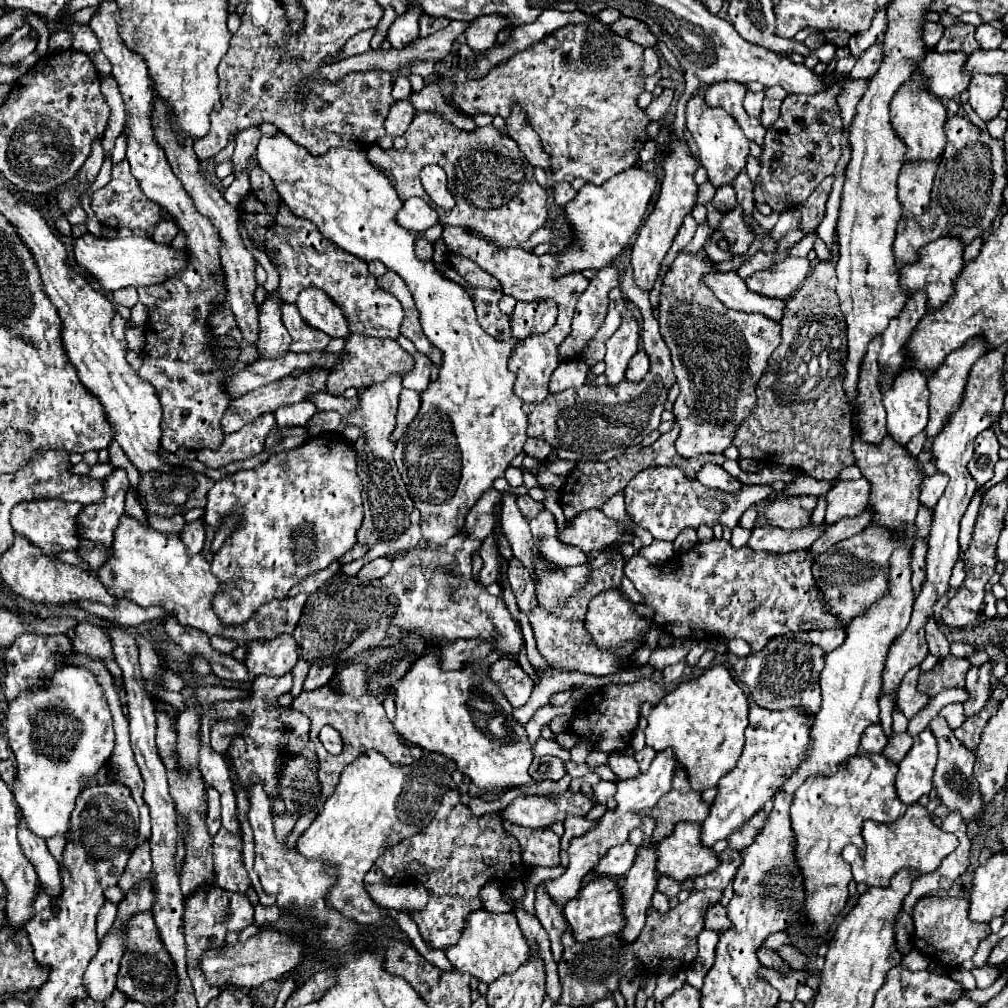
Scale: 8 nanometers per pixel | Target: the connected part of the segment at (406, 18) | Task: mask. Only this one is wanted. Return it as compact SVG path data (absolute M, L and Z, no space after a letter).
M407 8L405 14L397 16L387 32L387 40L393 48L405 48L413 40L419 38L419 16L423 12L417 12L417 8Z

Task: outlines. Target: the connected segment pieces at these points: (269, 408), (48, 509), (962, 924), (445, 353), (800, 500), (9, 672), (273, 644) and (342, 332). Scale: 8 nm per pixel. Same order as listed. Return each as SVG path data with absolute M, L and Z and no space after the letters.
M313 370L313 372L307 372L299 378L291 378L291 376L285 376L273 384L267 384L263 388L257 388L253 392L247 392L245 396L233 400L229 404L229 408L225 410L225 416L221 418L221 430L225 434L233 434L237 432L239 428L243 428L245 424L253 422L255 418L259 418L261 414L267 414L267 412L275 412L277 408L281 406L289 406L289 404L295 404L295 402L301 402L301 400L307 400L309 394L313 392L319 392L319 390L325 390L325 384L327 384L327 376L329 376L329 370Z
M37 498L29 502L19 502L11 510L11 526L15 532L29 538L31 544L41 548L45 554L55 556L61 550L75 550L79 544L77 538L77 514L81 512L81 504L77 502L65 502L59 498Z
M923 896L913 906L913 912L911 912L913 924L915 924L915 938L913 938L915 948L927 954L933 962L939 962L947 968L961 966L965 960L973 958L979 942L991 934L989 924L971 922L967 914L969 914L969 902L965 898Z
M285 134L261 136L257 146L259 166L271 176L277 192L291 208L295 216L301 216L313 222L319 232L339 246L341 250L361 258L363 262L379 260L387 270L399 274L415 302L419 312L419 322L425 338L441 350L441 366L437 380L431 380L429 386L421 392L421 408L415 420L405 428L403 436L397 442L395 462L409 488L409 494L421 512L421 530L423 538L429 538L429 548L439 548L447 538L459 534L469 508L479 500L479 496L493 486L493 480L503 476L509 462L523 450L527 440L527 416L523 412L523 400L513 394L515 376L509 372L507 362L517 344L517 340L499 342L489 336L477 322L473 300L469 294L449 278L445 278L433 262L421 262L415 256L415 234L397 224L397 212L403 202L397 198L395 188L389 178L379 172L365 156L363 150L331 148L324 155L313 156L303 146L289 140Z
M793 496L793 498L775 498L769 502L763 518L769 526L783 530L805 528L811 520L811 514L817 506L817 496Z
M21 634L15 644L7 650L5 656L5 680L3 680L3 696L5 700L13 700L21 690L33 688L45 682L45 676L53 674L57 668L65 664L63 656L71 652L71 642L65 634L59 636L39 636L39 634Z
M281 634L275 640L249 642L245 666L253 676L285 676L297 664L297 644L291 634Z
M319 288L303 290L297 296L295 306L297 306L301 318L309 326L325 332L327 336L345 338L349 334L349 328L345 324L345 316L343 316L341 308L337 308L333 304L333 300L329 300Z

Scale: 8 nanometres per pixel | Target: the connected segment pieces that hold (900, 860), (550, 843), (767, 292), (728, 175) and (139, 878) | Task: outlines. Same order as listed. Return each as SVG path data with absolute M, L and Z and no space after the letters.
M911 804L901 816L901 820L893 824L873 824L867 820L863 824L863 838L865 838L865 854L857 852L857 848L847 846L843 852L843 858L853 868L853 880L865 882L867 886L889 886L889 880L899 870L909 870L917 874L927 874L937 870L941 860L949 856L957 848L957 838L953 834L945 834L941 828L937 828L931 822L931 816L927 810L919 804Z
M505 824L521 844L521 856L529 866L559 866L559 836L551 828L521 828Z
M787 258L785 262L769 268L769 270L753 272L745 280L745 284L755 294L787 300L797 290L797 286L805 280L807 274L809 274L807 258Z
M695 96L687 102L687 130L699 148L699 162L707 170L707 180L715 188L733 184L735 176L745 168L749 156L749 140L741 128L737 128L733 116L721 108L709 108L701 96Z
M141 844L129 858L125 872L121 874L117 886L123 894L133 890L139 882L143 882L151 872L151 856L149 856L149 844Z

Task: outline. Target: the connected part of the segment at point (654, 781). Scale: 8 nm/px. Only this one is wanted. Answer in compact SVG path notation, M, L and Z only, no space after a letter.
M659 752L649 768L647 774L639 774L631 780L625 780L625 782L617 782L617 794L615 794L615 800L617 800L617 810L615 812L605 812L599 820L599 824L589 830L587 834L583 836L577 836L571 840L569 844L569 864L565 868L565 872L555 878L555 880L545 880L545 890L549 894L549 898L557 904L557 906L563 906L567 900L575 898L581 890L581 882L583 878L595 868L595 864L601 860L603 854L607 854L609 848L617 846L617 844L625 844L627 842L627 836L633 828L639 828L641 826L641 816L637 816L637 810L641 808L653 808L659 798L669 792L669 782L673 778L673 772L675 772L675 766L677 766L677 760L673 760L673 752Z

